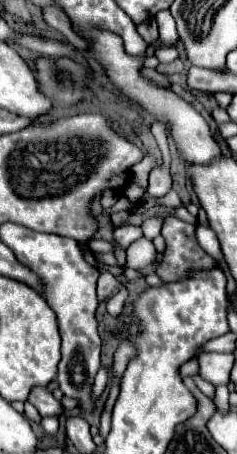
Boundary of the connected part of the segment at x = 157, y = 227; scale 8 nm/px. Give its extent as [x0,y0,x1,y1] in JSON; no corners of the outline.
[141,217,165,240]

